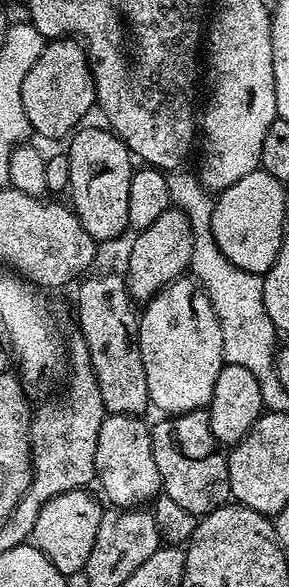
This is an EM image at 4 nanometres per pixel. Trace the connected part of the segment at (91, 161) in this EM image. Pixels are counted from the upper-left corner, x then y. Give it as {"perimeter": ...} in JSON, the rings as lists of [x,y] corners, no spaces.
{"perimeter":[[[104,126],[84,127],[74,130],[68,140],[70,143],[67,154],[71,165],[71,181],[67,195],[68,198],[73,198],[73,212],[77,214],[83,229],[87,229],[92,239],[100,241],[115,238],[116,235],[125,233],[129,227],[127,201],[135,163],[129,148],[123,140],[113,134],[112,130]]]}

